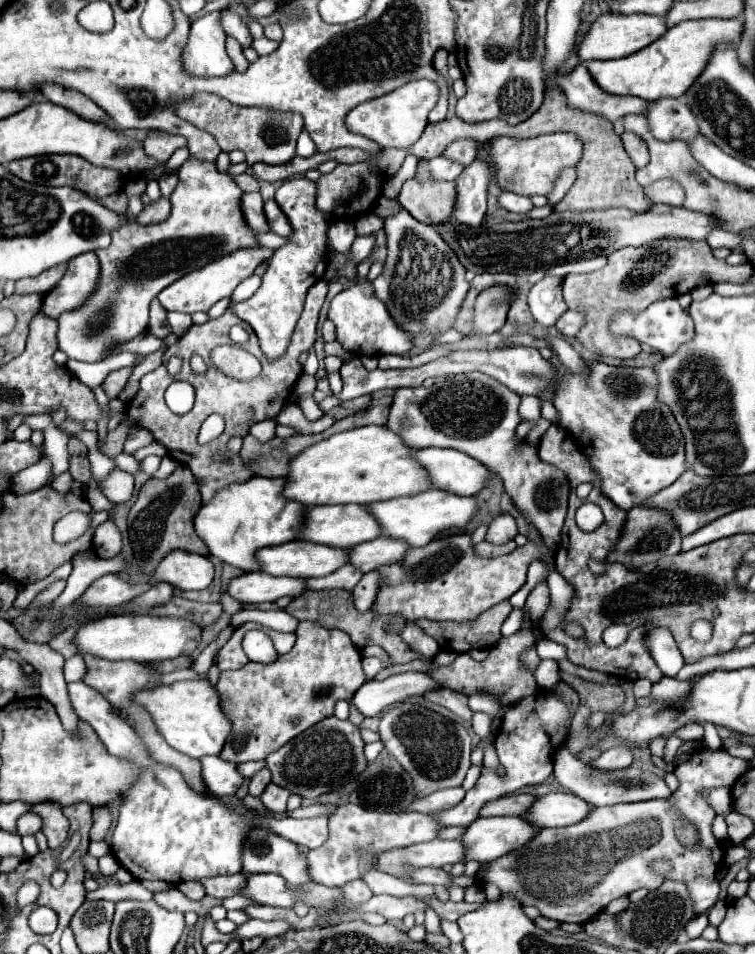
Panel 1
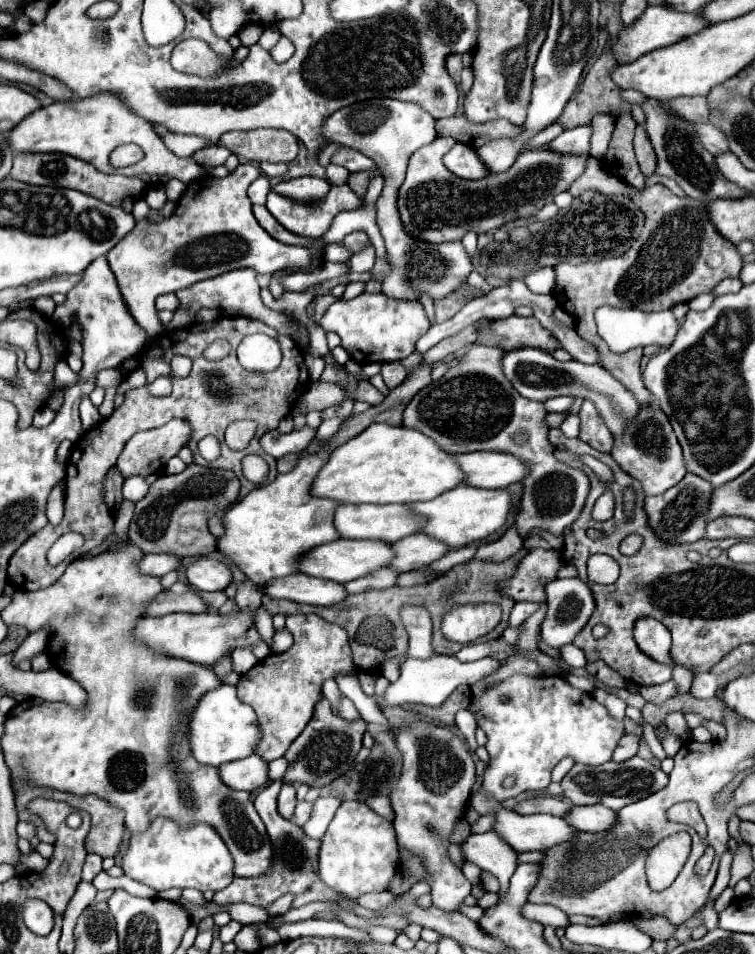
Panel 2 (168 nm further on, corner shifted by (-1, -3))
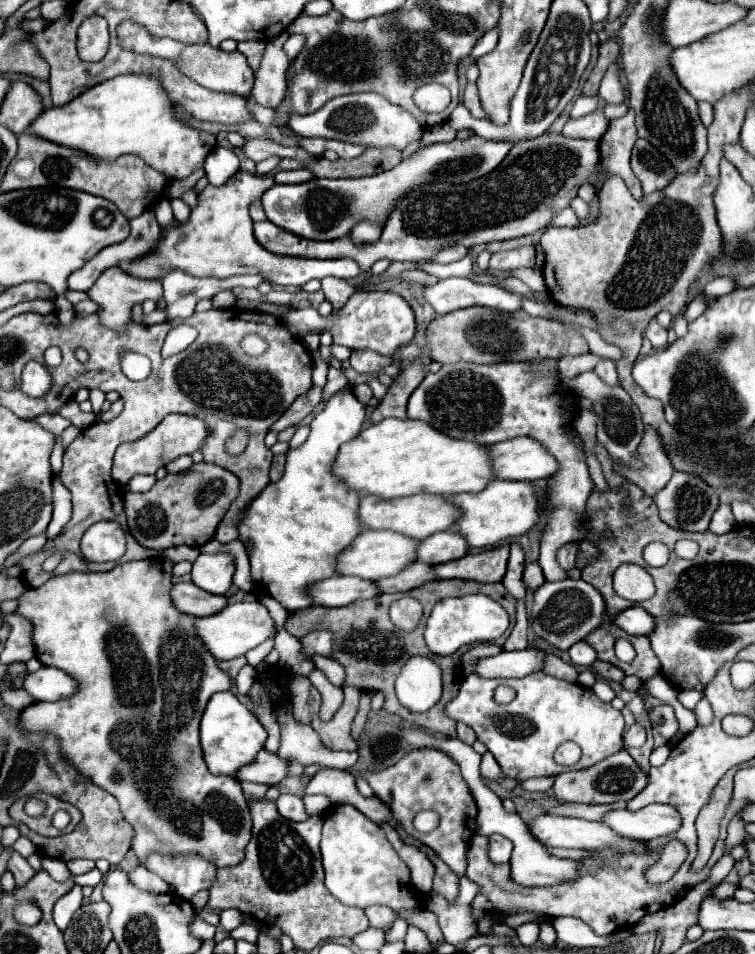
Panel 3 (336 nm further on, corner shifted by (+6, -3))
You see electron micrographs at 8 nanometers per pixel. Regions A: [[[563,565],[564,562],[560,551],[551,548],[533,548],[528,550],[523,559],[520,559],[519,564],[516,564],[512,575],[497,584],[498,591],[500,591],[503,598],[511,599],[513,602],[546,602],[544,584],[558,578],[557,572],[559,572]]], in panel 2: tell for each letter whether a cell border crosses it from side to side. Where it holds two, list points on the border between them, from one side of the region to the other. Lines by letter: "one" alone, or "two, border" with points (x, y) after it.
A: one

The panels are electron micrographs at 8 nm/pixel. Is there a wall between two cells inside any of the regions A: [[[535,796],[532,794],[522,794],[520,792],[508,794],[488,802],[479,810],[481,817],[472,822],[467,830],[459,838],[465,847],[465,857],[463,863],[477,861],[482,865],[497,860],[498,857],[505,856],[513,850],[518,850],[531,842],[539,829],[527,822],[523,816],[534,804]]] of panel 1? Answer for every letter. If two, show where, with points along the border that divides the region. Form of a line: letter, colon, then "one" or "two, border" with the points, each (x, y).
A: two, border (481, 817), (500, 815), (519, 815), (522, 817)

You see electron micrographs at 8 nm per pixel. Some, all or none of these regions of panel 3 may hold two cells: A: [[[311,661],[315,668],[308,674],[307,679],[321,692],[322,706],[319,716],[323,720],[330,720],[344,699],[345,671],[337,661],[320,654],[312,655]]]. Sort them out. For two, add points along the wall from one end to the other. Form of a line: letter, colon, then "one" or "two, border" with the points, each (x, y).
A: two, border (315, 668), (319, 668), (333, 684), (342, 686)

